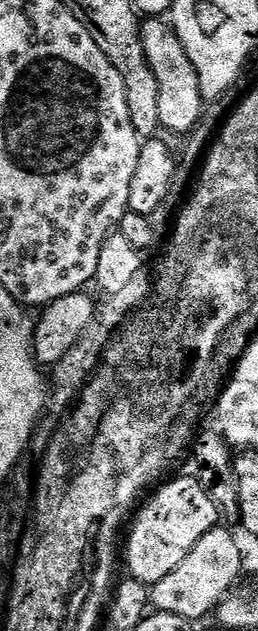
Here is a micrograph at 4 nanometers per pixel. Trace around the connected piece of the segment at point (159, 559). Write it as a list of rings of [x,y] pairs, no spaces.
[[[198,478],[172,479],[165,487],[159,487],[155,488],[156,496],[144,508],[141,506],[135,512],[134,522],[131,524],[132,532],[130,527],[126,535],[127,574],[149,585],[162,581],[166,573],[174,573],[174,569],[178,569],[178,565],[186,561],[186,553],[190,553],[190,549],[194,549],[194,545],[198,545],[198,541],[206,537],[206,533],[210,533],[222,523],[220,508]]]

